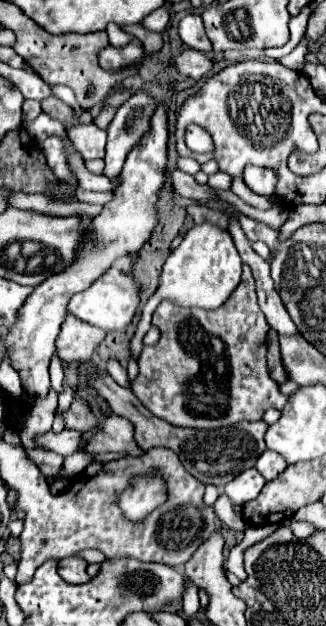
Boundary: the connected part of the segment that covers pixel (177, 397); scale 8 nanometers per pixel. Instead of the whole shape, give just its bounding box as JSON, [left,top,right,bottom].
[132,264,288,428]

